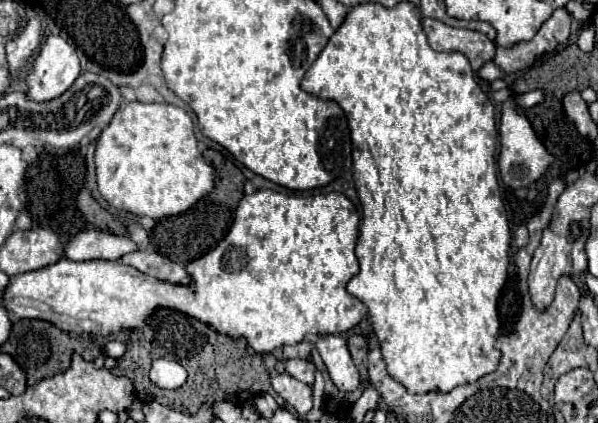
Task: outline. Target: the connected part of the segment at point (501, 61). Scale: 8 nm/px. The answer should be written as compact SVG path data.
M544 24L532 42L522 42L508 50L498 48L494 64L500 66L506 74L514 74L514 72L522 72L522 70L530 68L538 60L538 56L548 54L546 44L550 42L550 38L546 36L546 26L550 26L550 24Z

